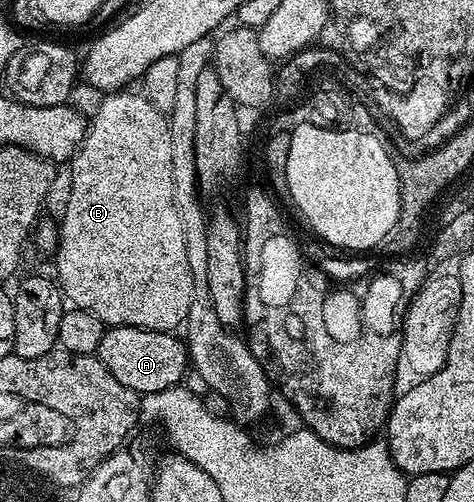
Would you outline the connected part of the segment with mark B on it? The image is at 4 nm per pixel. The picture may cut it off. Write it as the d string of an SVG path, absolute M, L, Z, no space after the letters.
M120 90L102 97L99 109L89 120L87 137L83 145L76 150L71 167L71 189L67 192L67 209L63 212L63 221L57 224L58 243L55 256L55 268L59 271L57 283L66 299L74 307L89 310L89 314L97 314L105 326L129 326L143 328L154 332L175 332L187 323L187 315L197 298L195 284L197 277L189 270L189 254L185 242L185 230L181 228L181 214L177 210L173 198L173 142L169 138L169 120L164 113L158 112L146 96L138 91Z

